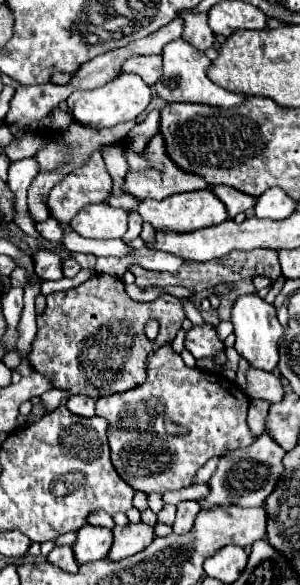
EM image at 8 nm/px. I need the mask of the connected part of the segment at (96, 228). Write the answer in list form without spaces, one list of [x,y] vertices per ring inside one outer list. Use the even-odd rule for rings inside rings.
[[[96,203],[92,207],[84,207],[84,211],[76,213],[72,219],[72,229],[90,239],[122,239],[126,233],[128,213],[124,209],[114,209],[106,203]]]

